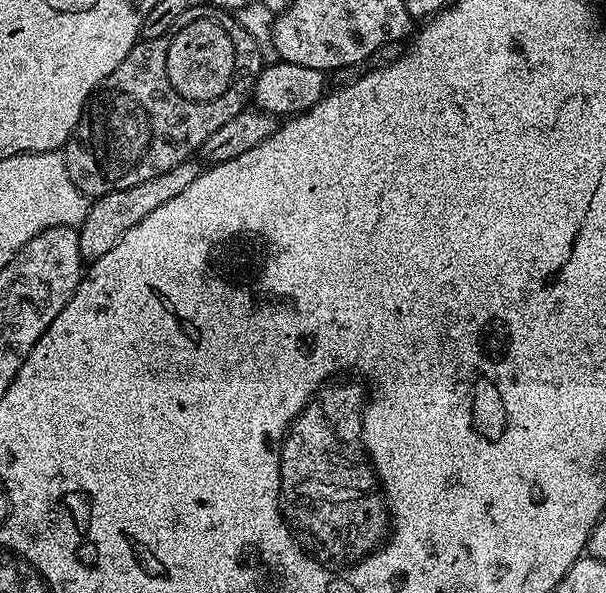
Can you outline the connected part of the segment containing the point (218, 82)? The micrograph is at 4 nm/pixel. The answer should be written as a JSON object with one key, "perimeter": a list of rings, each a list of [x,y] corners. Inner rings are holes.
{"perimeter":[[[200,17],[195,22],[181,24],[171,36],[168,45],[168,79],[186,100],[197,103],[215,100],[233,83],[238,67],[238,47],[233,34],[218,22]]]}

